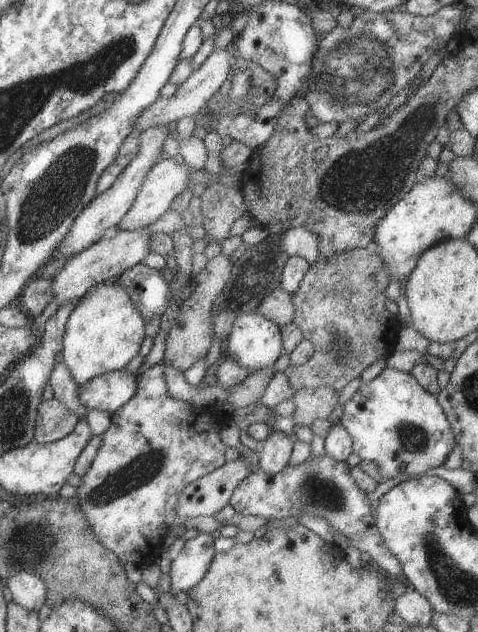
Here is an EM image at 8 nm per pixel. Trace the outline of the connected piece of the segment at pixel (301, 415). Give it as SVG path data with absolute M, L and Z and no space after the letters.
M330 385L316 388L297 389L292 396L295 407L291 414L294 424L305 424L308 427L314 419L326 419L336 406L340 390Z

